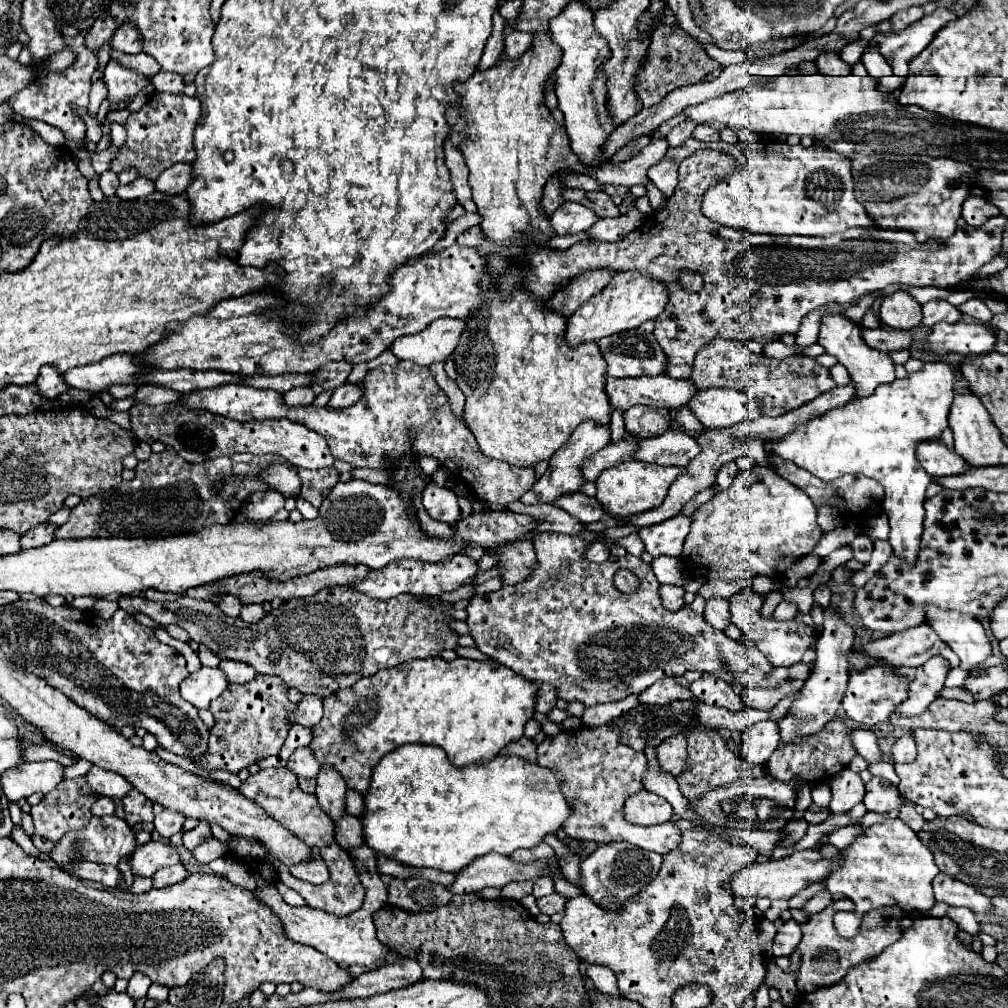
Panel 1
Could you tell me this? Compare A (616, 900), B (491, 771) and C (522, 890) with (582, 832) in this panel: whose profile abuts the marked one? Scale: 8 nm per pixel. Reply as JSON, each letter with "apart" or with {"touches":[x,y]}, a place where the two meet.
{"A":{"touches":[633,844]},"B":{"touches":[561,789]},"C":"apart"}

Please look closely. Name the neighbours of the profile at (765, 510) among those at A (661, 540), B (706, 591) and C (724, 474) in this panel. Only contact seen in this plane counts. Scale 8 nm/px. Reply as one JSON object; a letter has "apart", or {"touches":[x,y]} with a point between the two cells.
{"A":{"touches":[686,536]},"B":{"touches":[728,581]},"C":{"touches":[730,484]}}

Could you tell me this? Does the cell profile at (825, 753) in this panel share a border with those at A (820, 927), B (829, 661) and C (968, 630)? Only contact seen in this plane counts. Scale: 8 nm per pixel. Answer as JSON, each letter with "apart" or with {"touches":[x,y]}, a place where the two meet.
{"A":"apart","B":{"touches":[807,736]},"C":"apart"}

